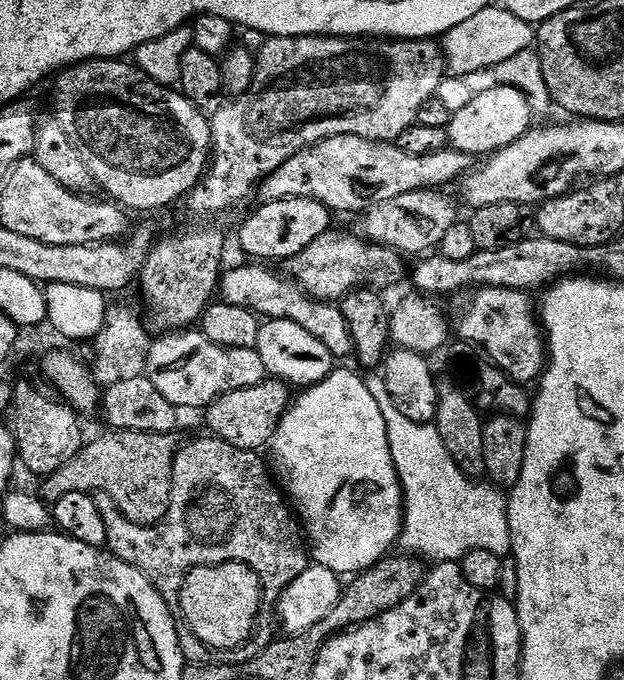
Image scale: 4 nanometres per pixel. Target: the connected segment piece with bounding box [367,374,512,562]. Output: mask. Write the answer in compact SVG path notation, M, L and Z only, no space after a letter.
M369 375L367 381L370 394L374 394L374 402L378 402L382 410L382 418L386 418L390 454L394 458L394 466L404 491L404 525L400 531L399 547L405 553L428 562L459 562L466 554L470 554L470 550L490 550L490 554L507 557L512 550L508 496L491 483L481 482L462 471L458 462L454 462L450 450L446 450L446 442L442 442L442 434L438 434L435 426L410 422L410 418L404 417L398 411L398 406L394 406L394 398L390 398L390 390L386 390L383 375Z

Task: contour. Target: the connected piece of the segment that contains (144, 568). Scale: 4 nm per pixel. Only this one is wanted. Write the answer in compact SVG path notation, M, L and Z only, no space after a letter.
M207 439L185 443L176 453L176 460L172 463L170 522L157 524L155 528L143 528L127 520L117 510L113 500L105 499L100 506L102 518L106 518L107 551L138 569L159 590L160 597L173 610L179 609L179 592L184 579L196 567L230 562L248 564L260 576L263 591L269 597L272 595L272 598L276 598L310 563L310 548L302 525L294 515L285 493L278 487L270 468L268 473L260 457L263 455L256 450L247 452L238 446L230 446L225 440Z

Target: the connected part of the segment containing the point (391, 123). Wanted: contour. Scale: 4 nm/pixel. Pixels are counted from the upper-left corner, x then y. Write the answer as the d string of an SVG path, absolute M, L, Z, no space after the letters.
M273 36L265 39L264 45L259 52L255 53L256 73L254 82L246 94L229 99L216 113L211 113L210 123L212 125L212 158L208 165L208 171L199 184L188 193L186 205L196 216L220 216L223 212L231 210L235 204L240 204L248 195L257 191L261 180L264 180L282 162L290 162L294 154L302 149L314 146L326 138L335 136L357 136L367 140L382 140L385 142L396 141L407 128L411 128L418 118L418 110L427 100L435 97L438 86L444 81L446 75L446 61L444 49L435 39L430 40L390 40L387 38L353 38L351 36Z

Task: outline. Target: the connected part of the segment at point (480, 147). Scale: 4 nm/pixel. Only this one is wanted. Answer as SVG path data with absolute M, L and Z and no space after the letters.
M497 85L470 98L462 110L452 113L448 123L448 147L462 150L473 158L487 158L499 148L510 146L530 131L534 113L528 96L514 86Z

